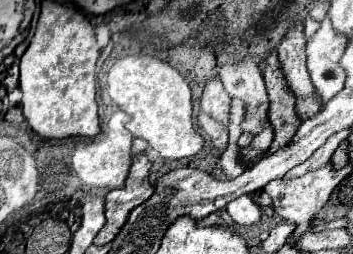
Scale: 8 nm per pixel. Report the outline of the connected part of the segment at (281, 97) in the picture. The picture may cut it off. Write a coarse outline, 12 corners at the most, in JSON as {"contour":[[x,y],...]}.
{"contour":[[275,50],[265,58],[269,120],[275,152],[293,138],[301,120]]}

